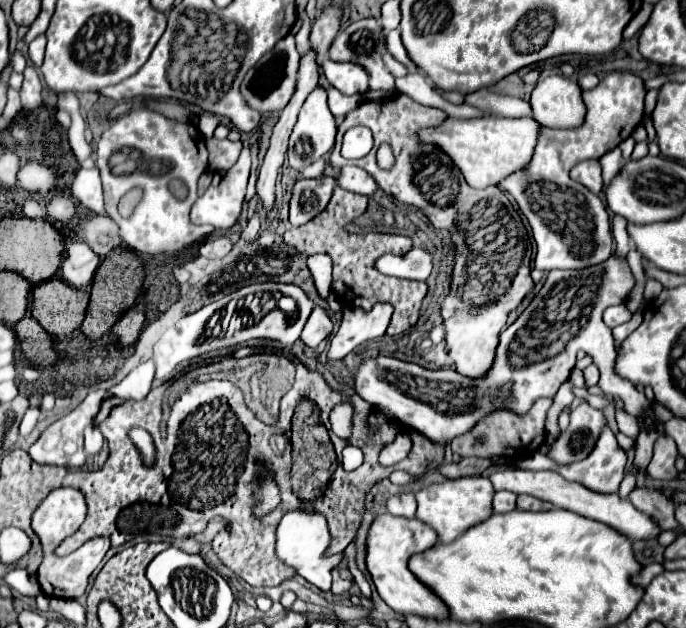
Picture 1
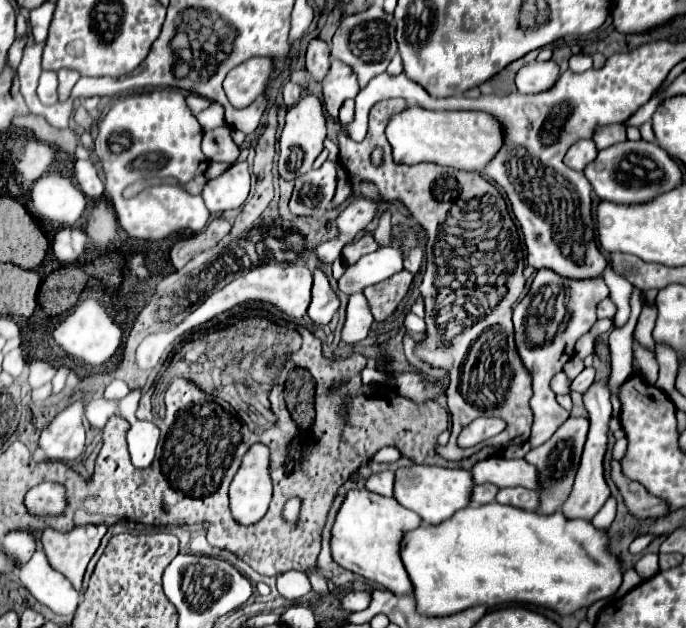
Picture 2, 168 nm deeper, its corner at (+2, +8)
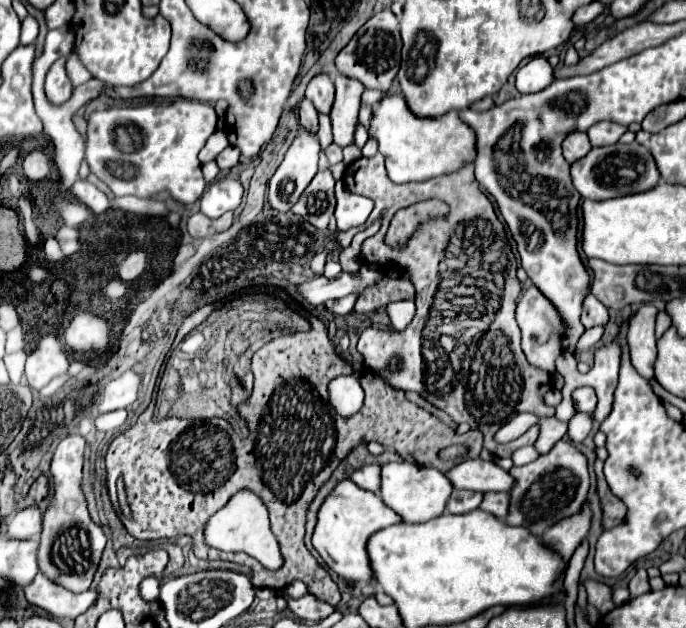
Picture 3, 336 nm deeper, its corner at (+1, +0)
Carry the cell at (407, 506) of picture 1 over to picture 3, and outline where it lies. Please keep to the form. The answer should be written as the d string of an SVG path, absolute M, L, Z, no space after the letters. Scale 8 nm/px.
M370 464L370 466L364 466L360 470L354 470L350 474L352 482L356 482L362 490L370 490L374 494L380 494L380 466L376 464Z

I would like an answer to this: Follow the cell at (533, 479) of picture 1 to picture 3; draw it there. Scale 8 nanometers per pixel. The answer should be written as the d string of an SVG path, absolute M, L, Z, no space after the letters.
M480 458L460 462L446 476L454 484L454 488L476 492L510 492L516 484L510 472L502 470L494 462L484 462Z

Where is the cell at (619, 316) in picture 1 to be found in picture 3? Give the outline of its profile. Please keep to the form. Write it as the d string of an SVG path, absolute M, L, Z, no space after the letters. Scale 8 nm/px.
M592 294L586 296L584 304L582 304L582 324L584 328L592 328L592 326L606 326L606 322L610 320L608 316L608 308L600 304L598 298L594 298Z

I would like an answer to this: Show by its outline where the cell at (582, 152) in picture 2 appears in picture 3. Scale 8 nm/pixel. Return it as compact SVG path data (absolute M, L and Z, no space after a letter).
M574 132L574 134L570 134L570 136L564 140L562 148L564 148L564 158L566 158L566 162L568 162L568 164L574 164L574 162L580 160L582 156L586 156L592 146L590 146L588 136L586 136L584 132Z

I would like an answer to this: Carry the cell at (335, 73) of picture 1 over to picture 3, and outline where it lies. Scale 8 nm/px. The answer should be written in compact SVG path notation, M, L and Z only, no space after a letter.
M342 74L334 78L334 86L336 86L336 100L330 110L334 142L338 146L346 146L354 140L354 126L358 122L358 108L364 86L358 80Z

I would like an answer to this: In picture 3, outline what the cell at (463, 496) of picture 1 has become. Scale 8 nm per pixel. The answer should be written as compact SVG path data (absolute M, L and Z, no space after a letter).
M388 462L382 466L382 488L380 488L380 498L384 500L386 506L390 506L396 514L402 516L404 522L408 524L424 524L428 520L434 520L446 512L448 500L454 492L454 486L450 480L426 466L416 466L410 462Z

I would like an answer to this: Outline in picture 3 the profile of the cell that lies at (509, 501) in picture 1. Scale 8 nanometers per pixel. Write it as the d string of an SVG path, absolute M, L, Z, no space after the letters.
M454 490L454 496L450 498L448 512L450 514L466 514L476 508L480 508L484 494L482 492L472 492L472 490Z

